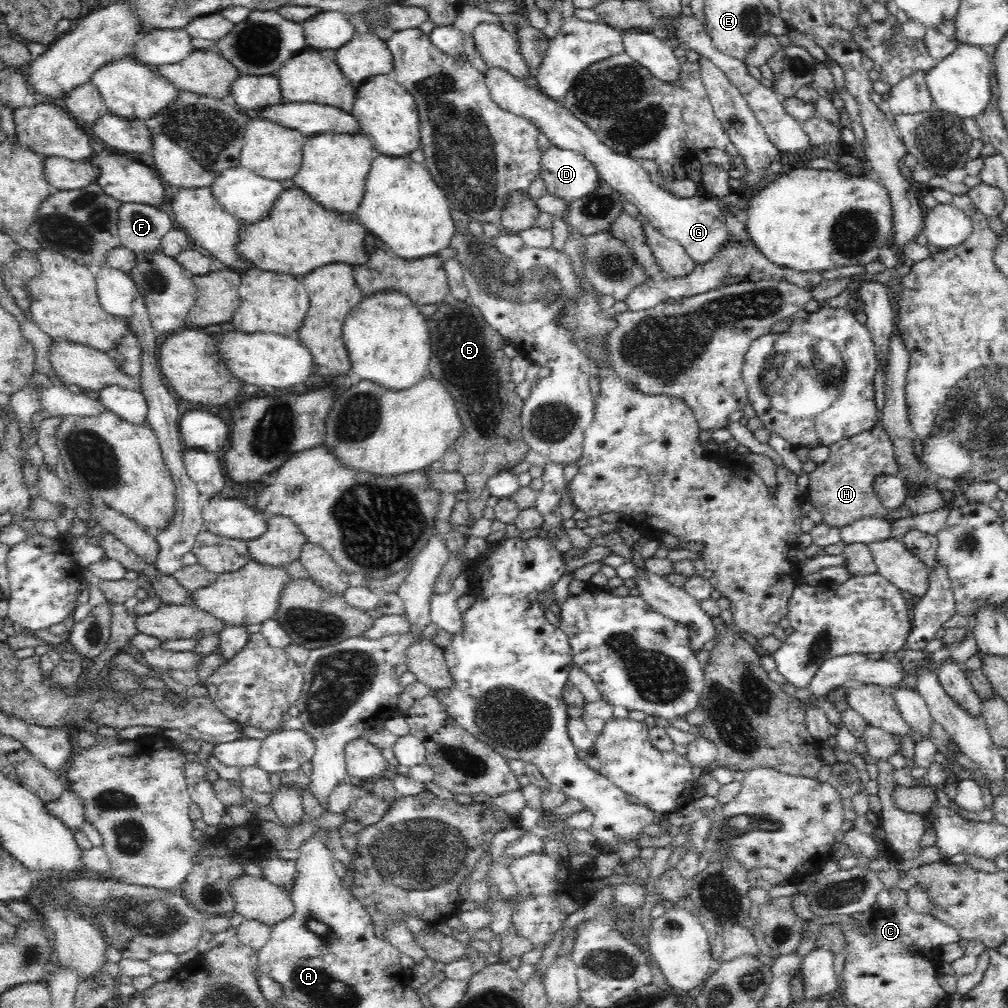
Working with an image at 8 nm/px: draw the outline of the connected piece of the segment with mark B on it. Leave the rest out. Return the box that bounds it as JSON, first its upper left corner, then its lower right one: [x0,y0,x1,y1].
[426,297,529,527]

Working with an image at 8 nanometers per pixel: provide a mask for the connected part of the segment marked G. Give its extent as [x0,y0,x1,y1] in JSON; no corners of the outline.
[483,66,730,266]

